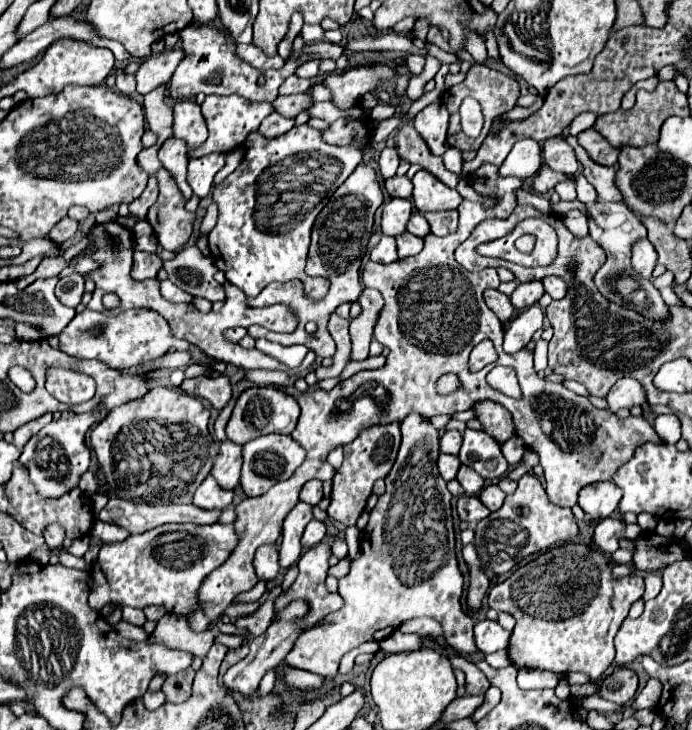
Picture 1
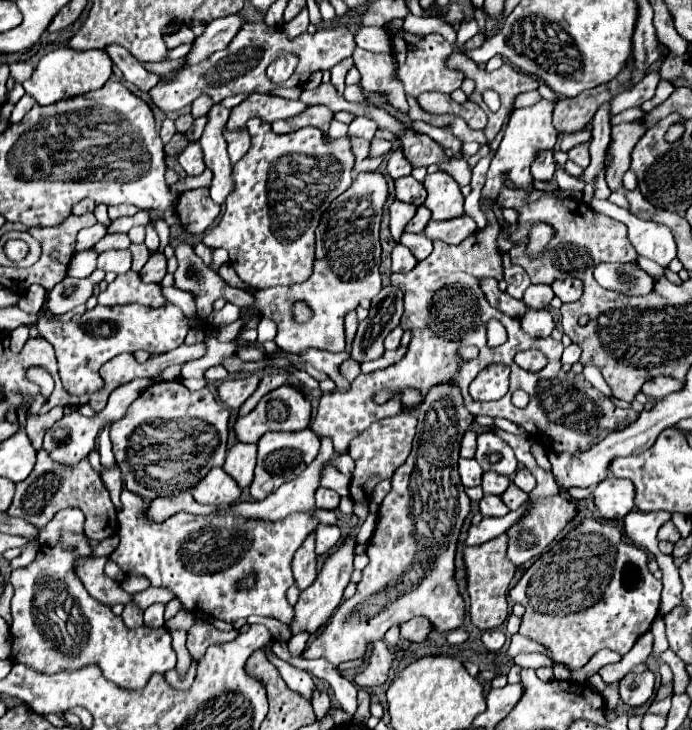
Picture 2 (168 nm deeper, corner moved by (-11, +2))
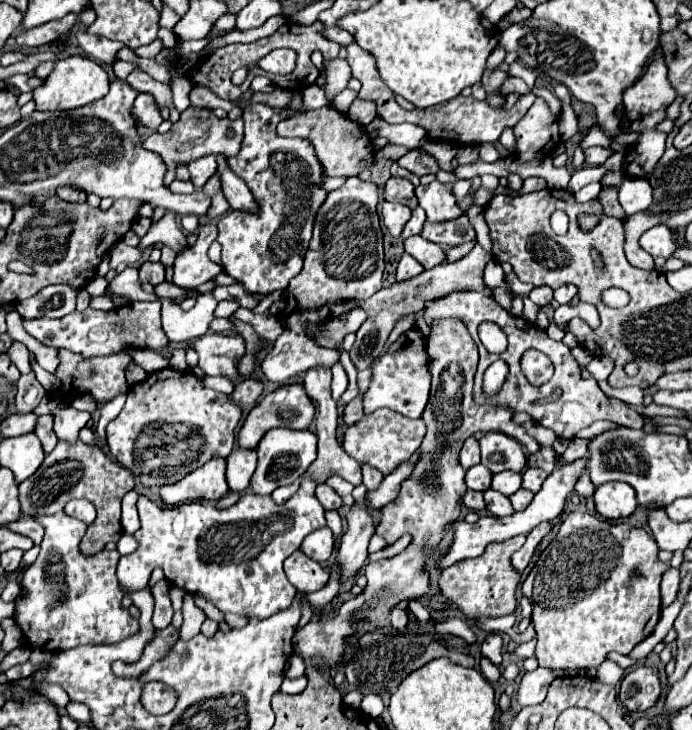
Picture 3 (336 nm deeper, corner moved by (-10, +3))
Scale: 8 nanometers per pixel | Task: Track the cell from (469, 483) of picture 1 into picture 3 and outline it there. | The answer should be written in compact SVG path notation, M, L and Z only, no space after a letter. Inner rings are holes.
M498 473L492 479L492 489L508 497L510 493L516 493L520 487L522 487L522 473Z

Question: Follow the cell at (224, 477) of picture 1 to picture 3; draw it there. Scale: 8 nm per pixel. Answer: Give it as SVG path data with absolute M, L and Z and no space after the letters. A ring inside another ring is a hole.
M236 449L226 457L226 461L228 461L226 477L228 477L230 491L242 493L244 489L248 489L250 479L256 471L256 451Z

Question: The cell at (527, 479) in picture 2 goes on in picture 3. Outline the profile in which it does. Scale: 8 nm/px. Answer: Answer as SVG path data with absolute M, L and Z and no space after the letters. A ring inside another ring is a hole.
M530 467L530 469L526 469L526 471L524 471L522 487L524 487L524 489L530 489L532 493L538 493L546 477L548 477L548 473L546 473L546 471L542 471L542 469L538 469L538 467Z

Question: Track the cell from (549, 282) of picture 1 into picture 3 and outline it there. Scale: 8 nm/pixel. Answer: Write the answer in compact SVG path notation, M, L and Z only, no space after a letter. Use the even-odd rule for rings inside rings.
M562 285L562 287L558 287L558 289L554 291L554 299L556 299L560 305L566 305L566 303L570 303L570 301L576 297L576 293L578 293L578 289L576 289L574 285Z

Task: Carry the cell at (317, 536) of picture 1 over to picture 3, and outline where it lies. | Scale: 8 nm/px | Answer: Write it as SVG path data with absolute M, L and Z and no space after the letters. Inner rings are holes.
M326 527L326 529L318 529L318 531L310 533L310 537L306 537L306 541L302 541L300 551L318 563L328 561L334 551L332 531Z

